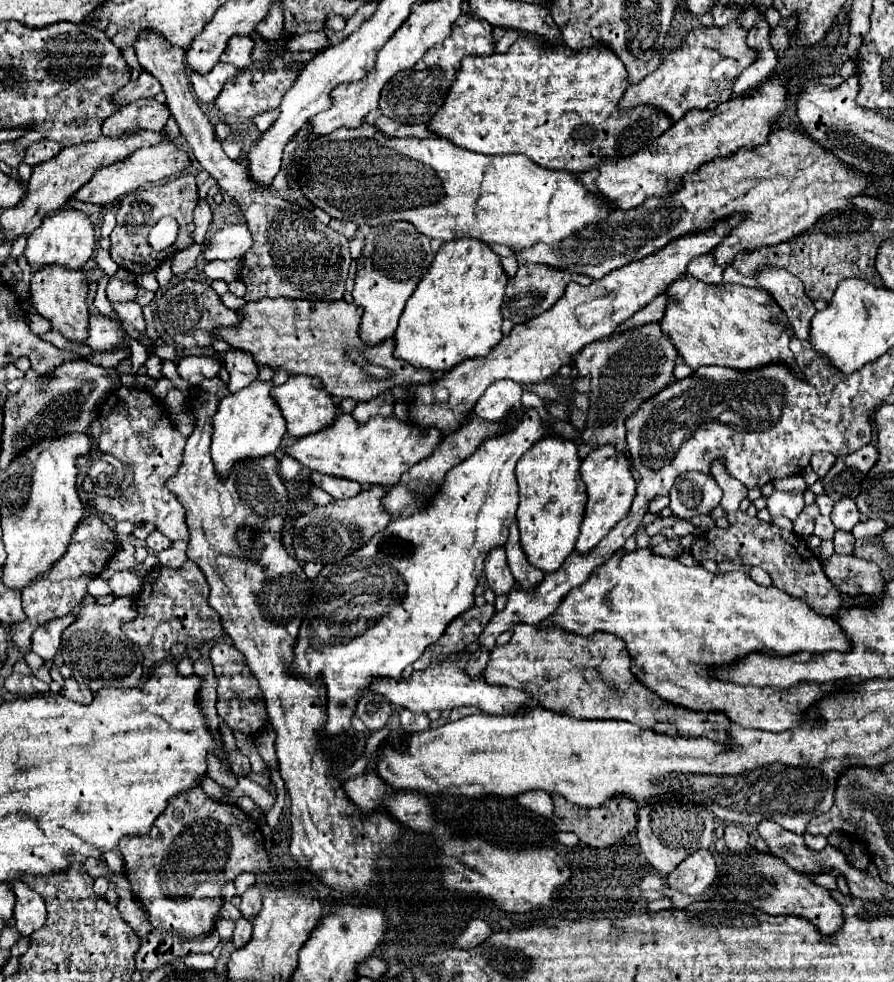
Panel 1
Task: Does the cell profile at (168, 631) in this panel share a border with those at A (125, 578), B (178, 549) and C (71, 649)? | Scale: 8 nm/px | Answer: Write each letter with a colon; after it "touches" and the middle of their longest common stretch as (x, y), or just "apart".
A: touches (140, 586)
B: touches (171, 567)
C: touches (130, 640)

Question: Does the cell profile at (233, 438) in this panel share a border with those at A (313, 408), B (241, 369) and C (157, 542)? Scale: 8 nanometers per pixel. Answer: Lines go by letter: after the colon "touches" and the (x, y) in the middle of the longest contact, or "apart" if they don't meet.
A: touches (280, 410)
B: touches (242, 388)
C: apart

